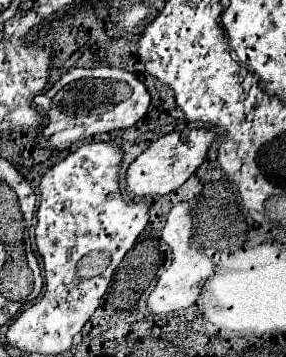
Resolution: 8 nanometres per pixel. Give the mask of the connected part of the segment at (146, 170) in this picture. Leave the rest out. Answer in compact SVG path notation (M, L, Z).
M192 128L182 132L172 132L156 140L148 150L144 150L128 168L126 190L134 196L162 196L180 188L204 162L210 146L216 142L218 134L206 128Z

